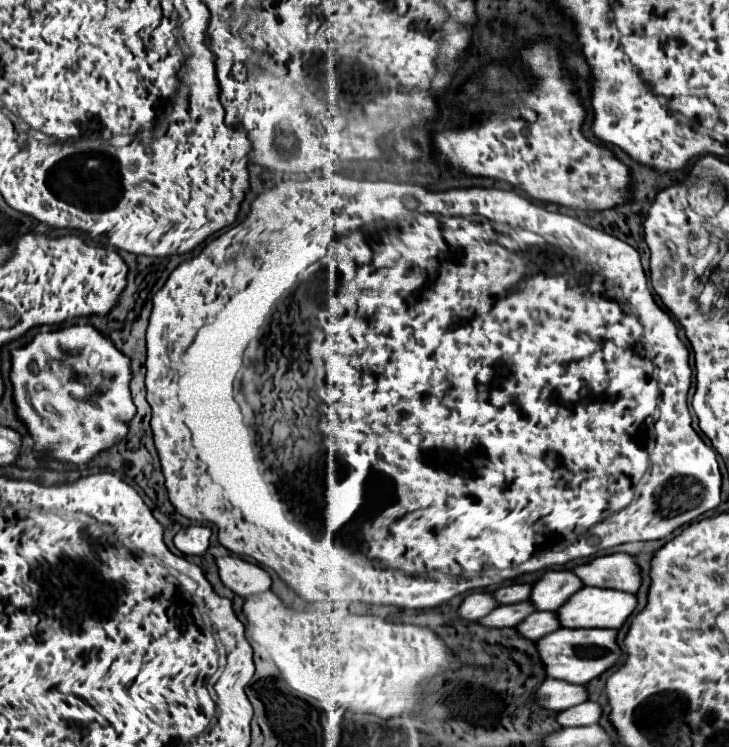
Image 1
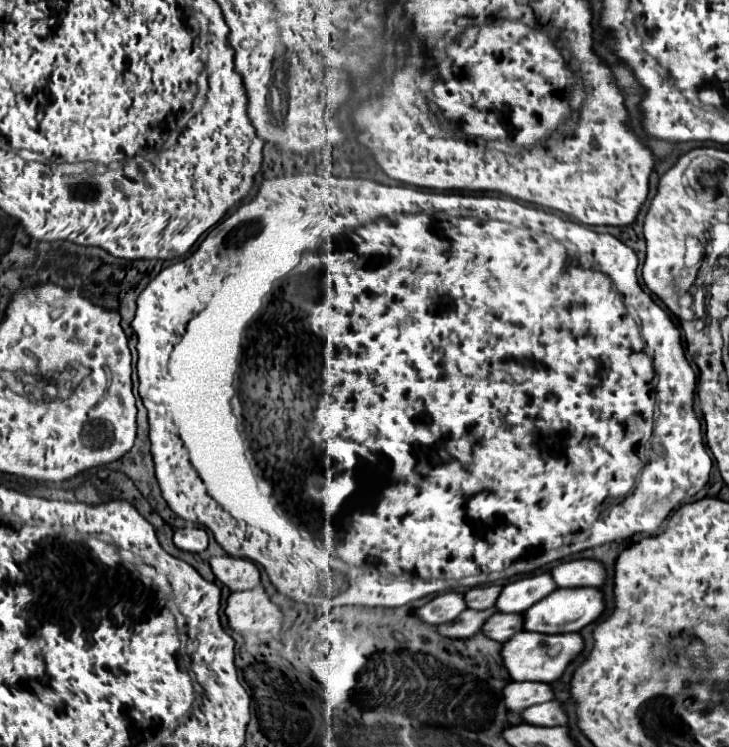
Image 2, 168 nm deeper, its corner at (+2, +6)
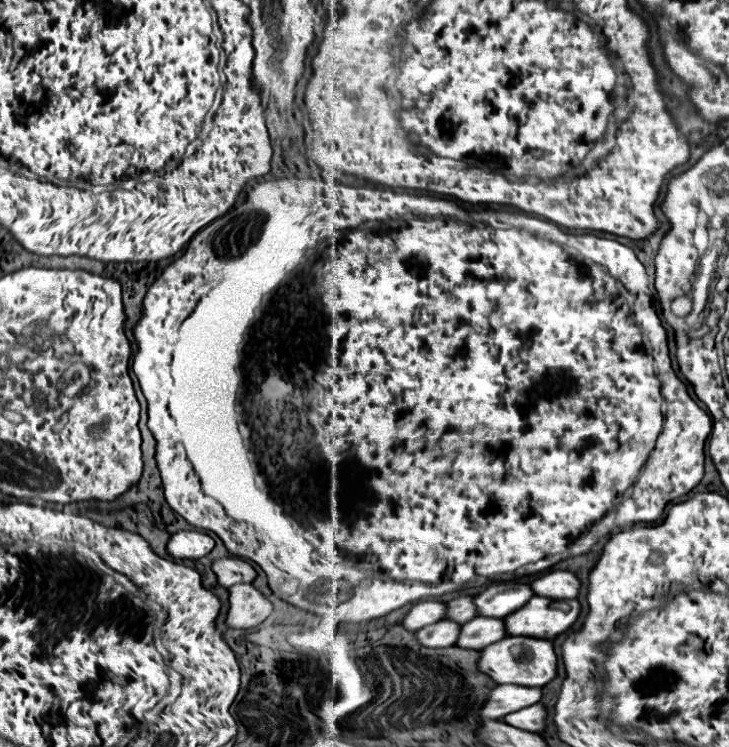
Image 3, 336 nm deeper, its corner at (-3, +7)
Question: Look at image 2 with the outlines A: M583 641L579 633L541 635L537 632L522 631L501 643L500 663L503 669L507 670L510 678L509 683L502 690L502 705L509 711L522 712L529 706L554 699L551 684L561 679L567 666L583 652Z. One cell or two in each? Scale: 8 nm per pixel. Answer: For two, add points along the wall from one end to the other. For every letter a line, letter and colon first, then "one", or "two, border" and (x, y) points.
A: two, border (510, 681), (541, 681), (550, 685)

